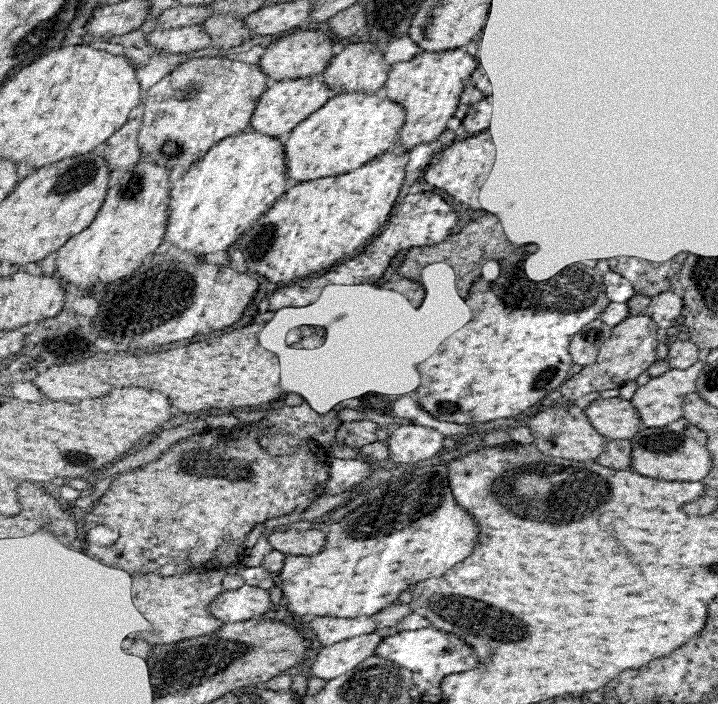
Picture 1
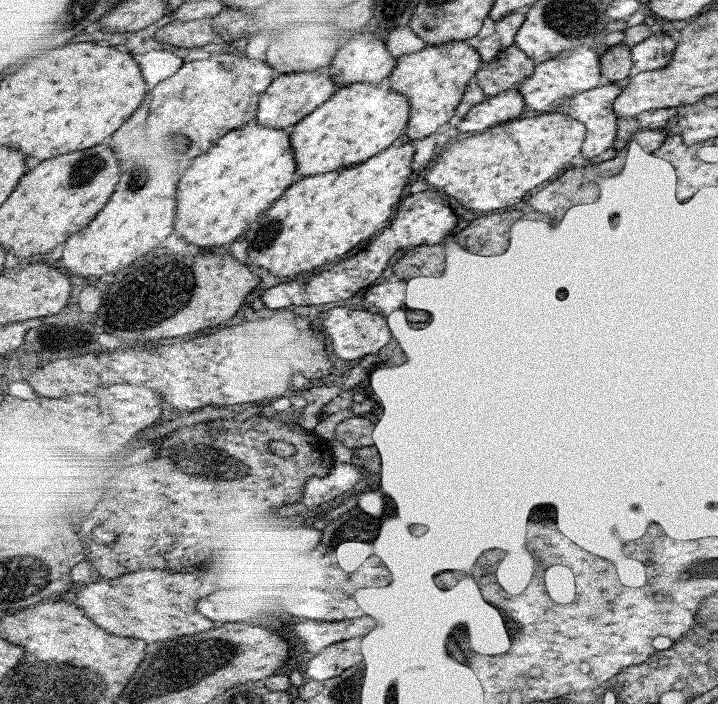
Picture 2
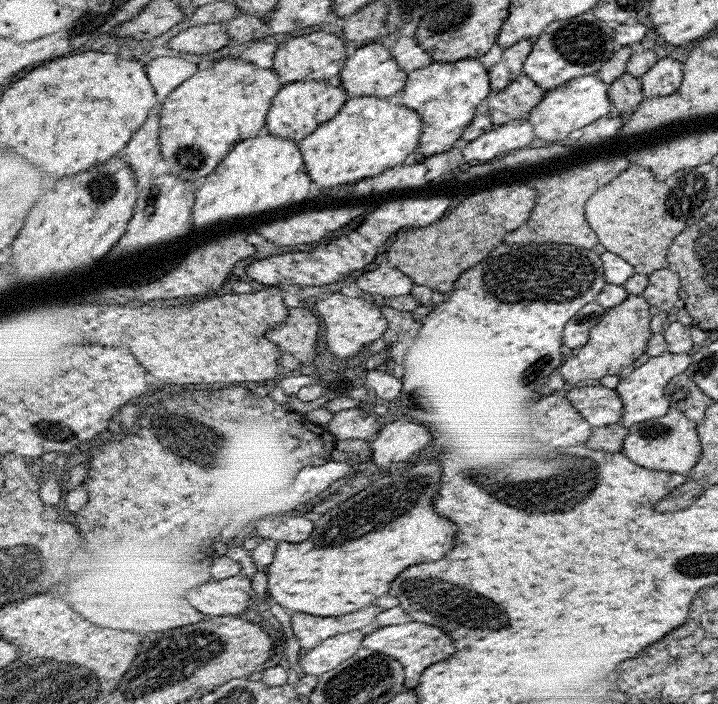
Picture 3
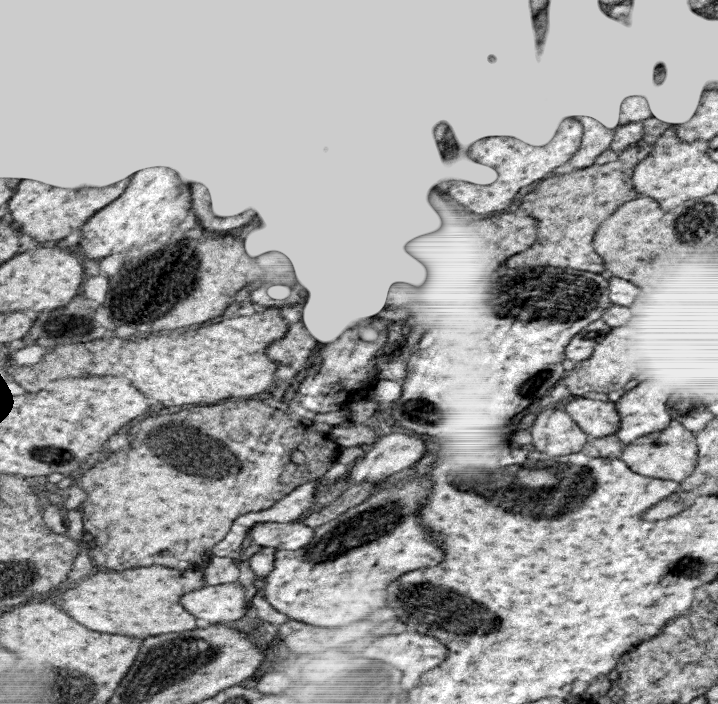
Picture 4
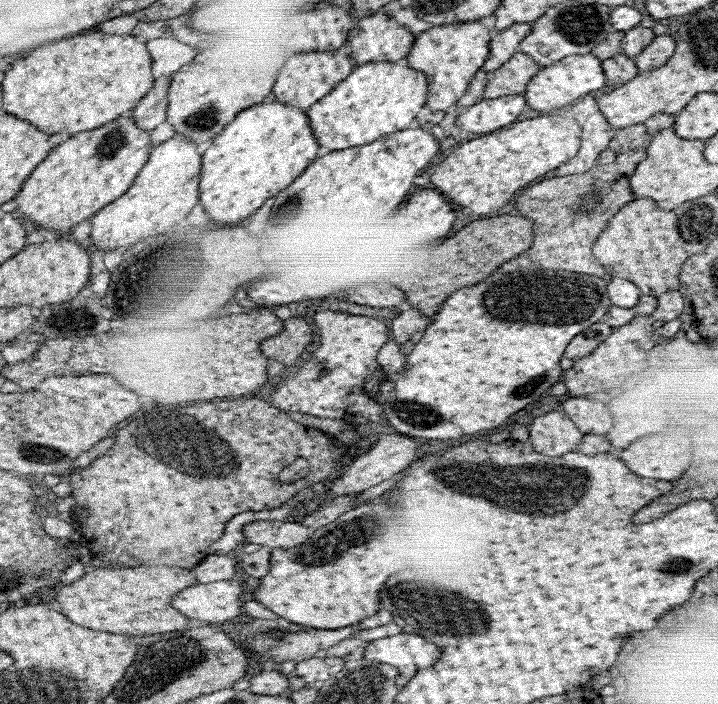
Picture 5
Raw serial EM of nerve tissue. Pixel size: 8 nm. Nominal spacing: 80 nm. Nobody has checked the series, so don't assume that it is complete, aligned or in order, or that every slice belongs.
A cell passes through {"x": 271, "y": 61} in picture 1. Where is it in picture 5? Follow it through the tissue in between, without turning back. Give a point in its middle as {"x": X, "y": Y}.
{"x": 325, "y": 30}

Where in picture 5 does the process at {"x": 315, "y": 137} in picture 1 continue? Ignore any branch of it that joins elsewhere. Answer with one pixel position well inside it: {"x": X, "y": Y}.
{"x": 381, "y": 98}

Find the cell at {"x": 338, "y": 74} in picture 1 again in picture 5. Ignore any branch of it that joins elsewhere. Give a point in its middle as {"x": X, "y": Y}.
{"x": 379, "y": 38}

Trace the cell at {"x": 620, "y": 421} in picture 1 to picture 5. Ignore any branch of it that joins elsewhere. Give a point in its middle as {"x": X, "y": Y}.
{"x": 593, "y": 418}

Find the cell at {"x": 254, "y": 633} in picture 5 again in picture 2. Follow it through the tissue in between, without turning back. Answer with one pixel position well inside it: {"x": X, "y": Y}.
{"x": 318, "y": 635}

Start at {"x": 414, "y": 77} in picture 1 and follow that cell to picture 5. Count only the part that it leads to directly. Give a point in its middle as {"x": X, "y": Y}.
{"x": 450, "y": 55}

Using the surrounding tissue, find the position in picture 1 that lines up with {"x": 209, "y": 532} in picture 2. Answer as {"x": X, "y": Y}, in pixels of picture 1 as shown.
{"x": 209, "y": 532}

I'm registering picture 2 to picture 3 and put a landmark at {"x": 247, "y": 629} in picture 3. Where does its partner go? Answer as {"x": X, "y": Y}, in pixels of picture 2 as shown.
{"x": 249, "y": 636}

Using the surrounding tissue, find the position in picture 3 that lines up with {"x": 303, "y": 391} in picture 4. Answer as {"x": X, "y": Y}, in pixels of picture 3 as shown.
{"x": 300, "y": 379}

